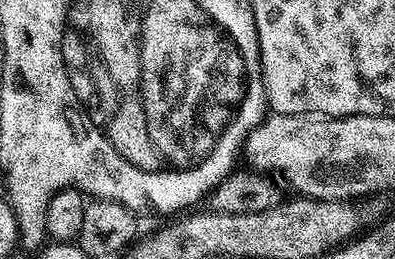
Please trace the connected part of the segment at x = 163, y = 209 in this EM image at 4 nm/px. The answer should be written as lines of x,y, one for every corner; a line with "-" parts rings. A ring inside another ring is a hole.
263,87
253,89
252,99
244,107
244,115
238,123
228,123
228,135
220,131
220,143
215,142
216,147
212,146
212,163
204,163
204,171
188,171
188,179
140,179
140,171
128,171
122,177
122,202
137,213
143,213
153,207
158,214
168,215
164,217
172,217
195,208
192,206
199,199
207,200
216,187
233,172
238,160
232,153
237,149
238,141
245,141
250,129
259,126
258,117
266,117
266,96

